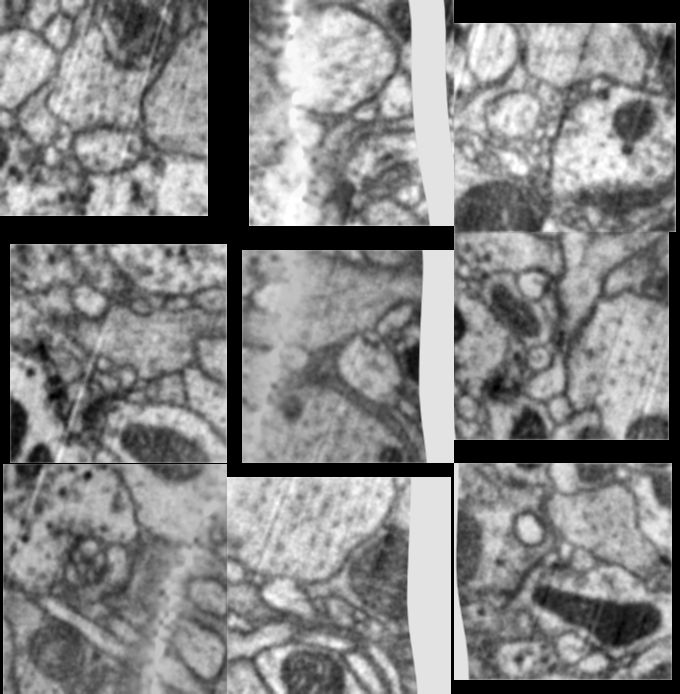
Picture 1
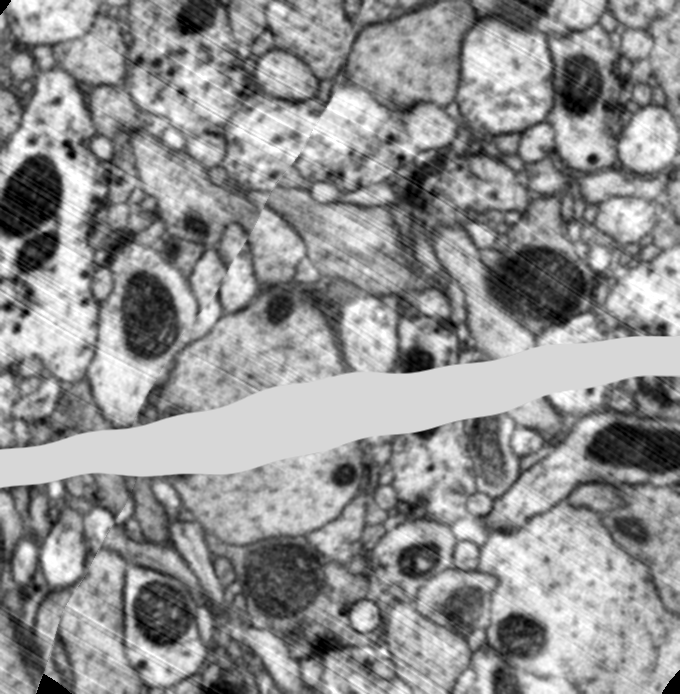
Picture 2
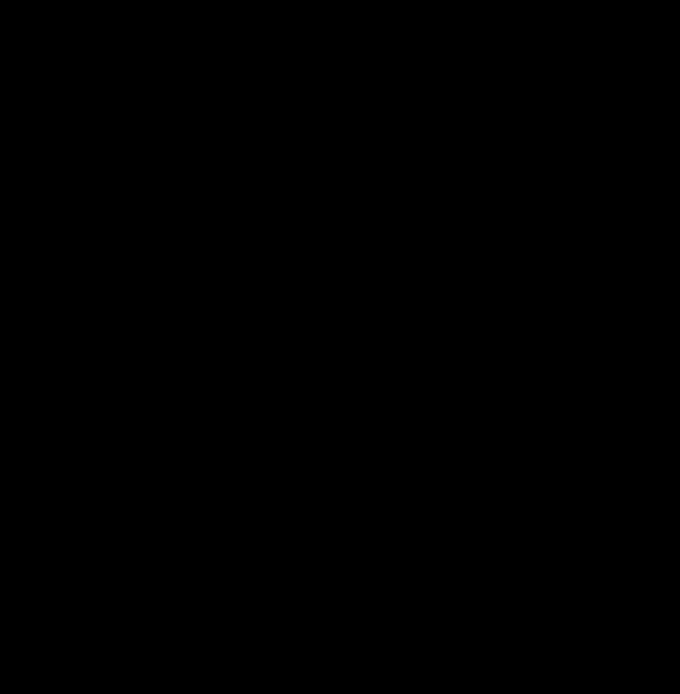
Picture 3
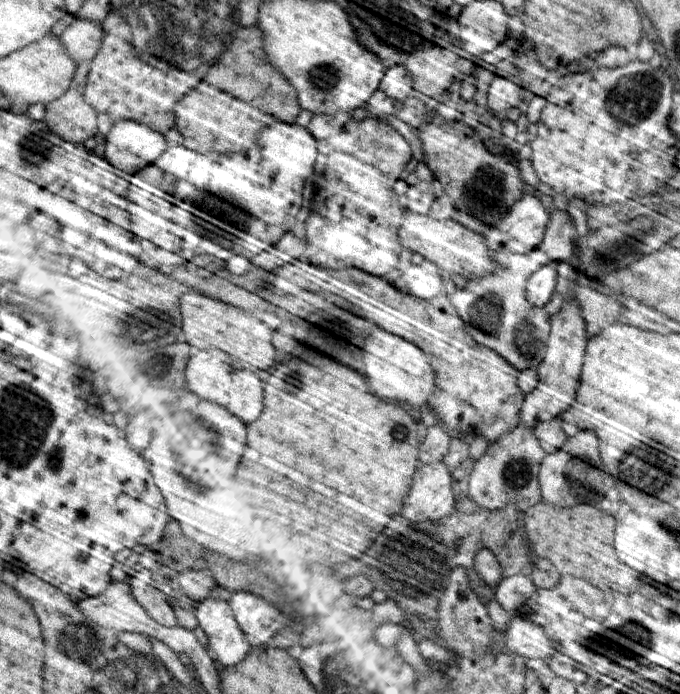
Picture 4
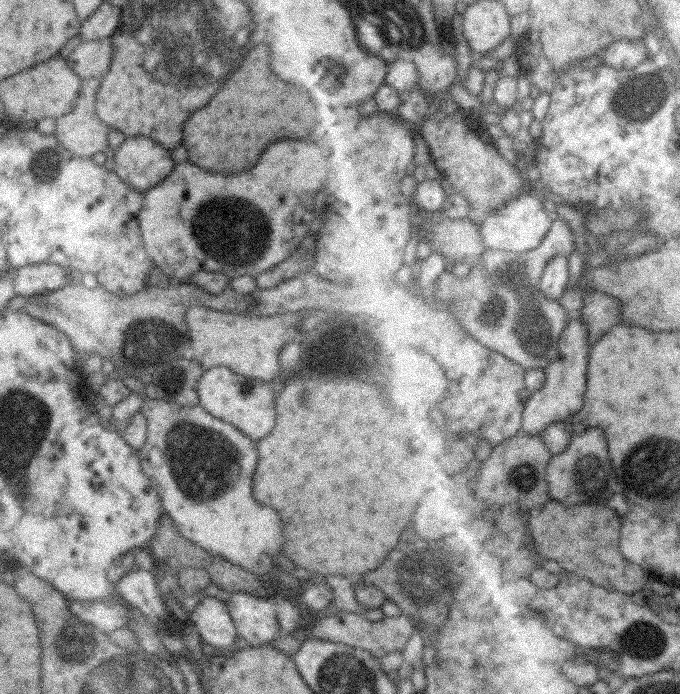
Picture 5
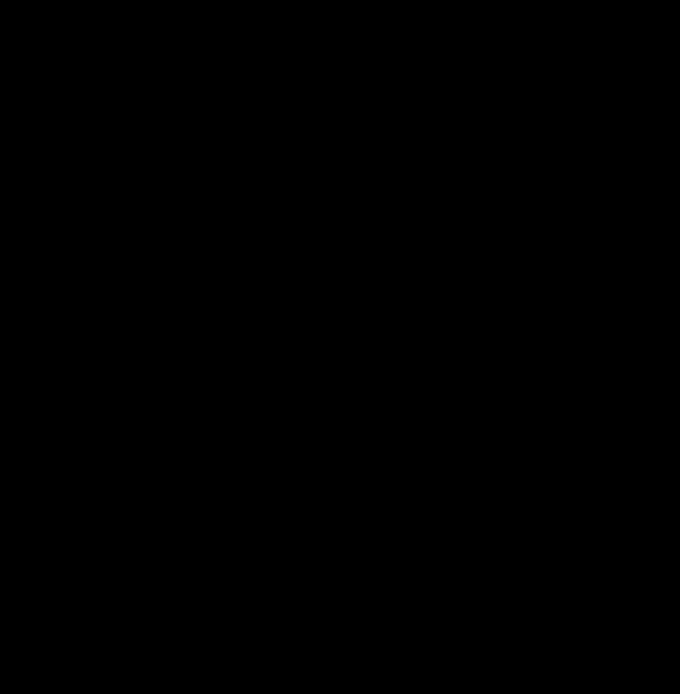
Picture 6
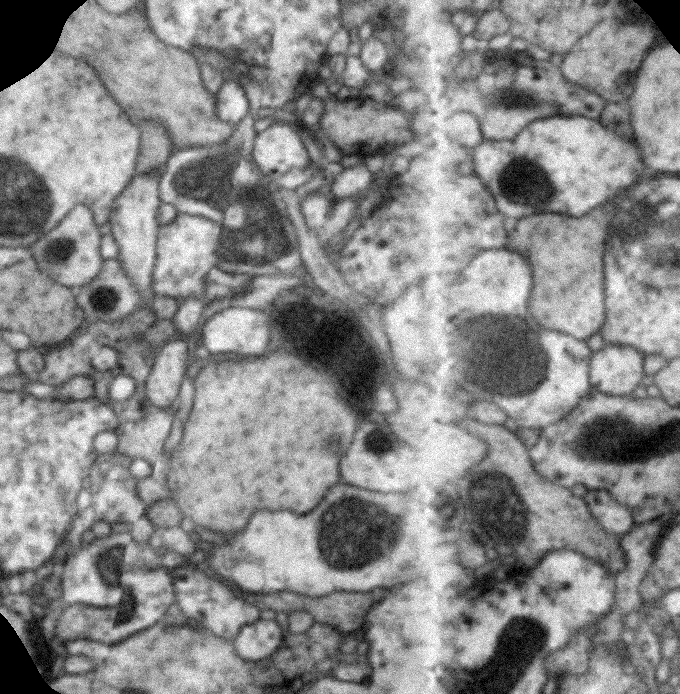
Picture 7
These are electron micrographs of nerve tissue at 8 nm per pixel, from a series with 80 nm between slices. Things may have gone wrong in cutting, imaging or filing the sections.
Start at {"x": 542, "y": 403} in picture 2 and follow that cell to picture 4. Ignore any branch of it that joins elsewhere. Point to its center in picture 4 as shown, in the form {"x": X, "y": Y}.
{"x": 454, "y": 249}

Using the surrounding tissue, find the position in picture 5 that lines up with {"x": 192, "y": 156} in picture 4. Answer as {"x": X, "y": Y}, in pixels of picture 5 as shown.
{"x": 202, "y": 172}

